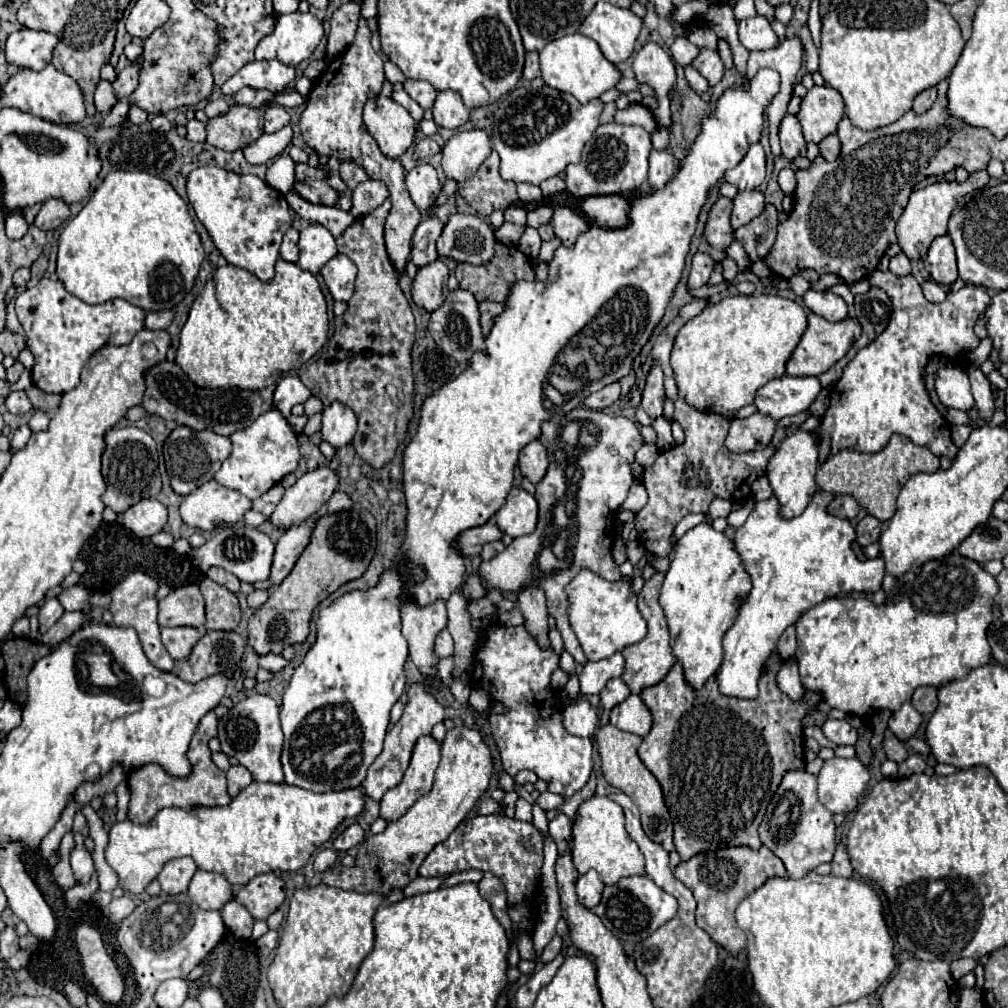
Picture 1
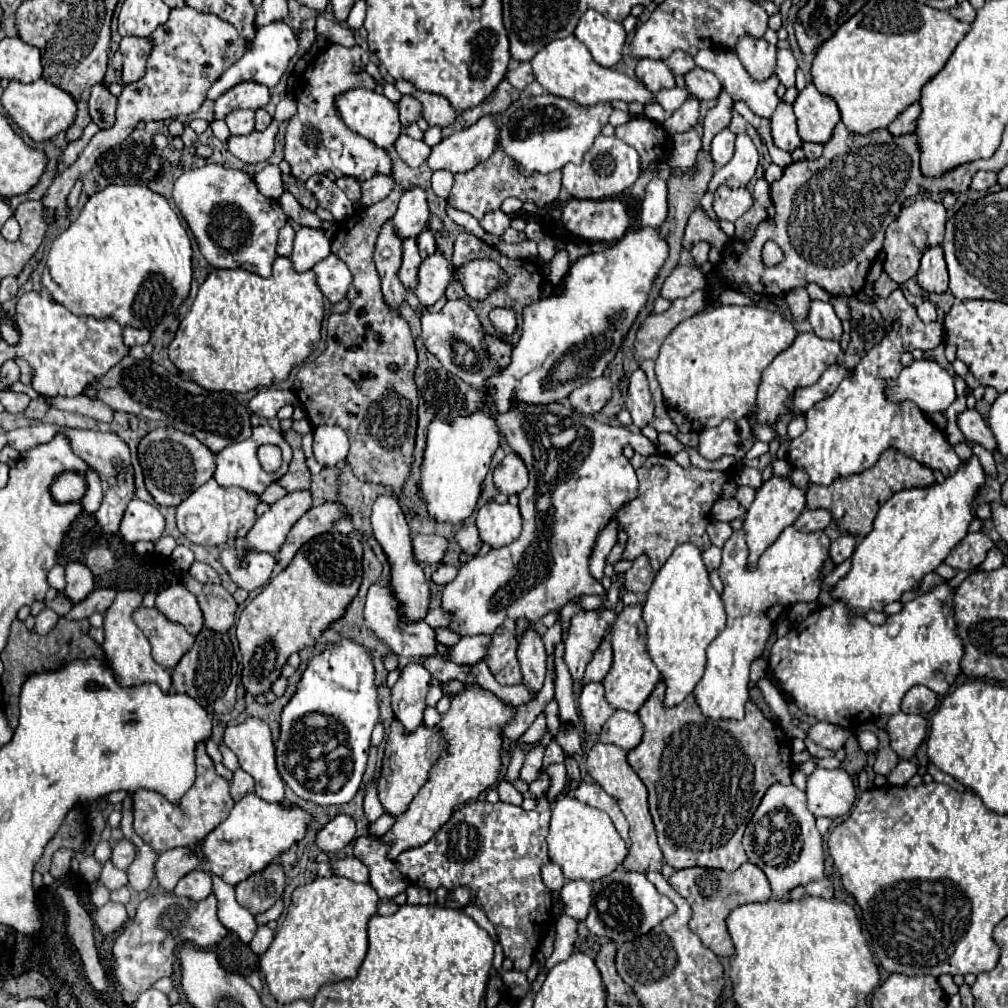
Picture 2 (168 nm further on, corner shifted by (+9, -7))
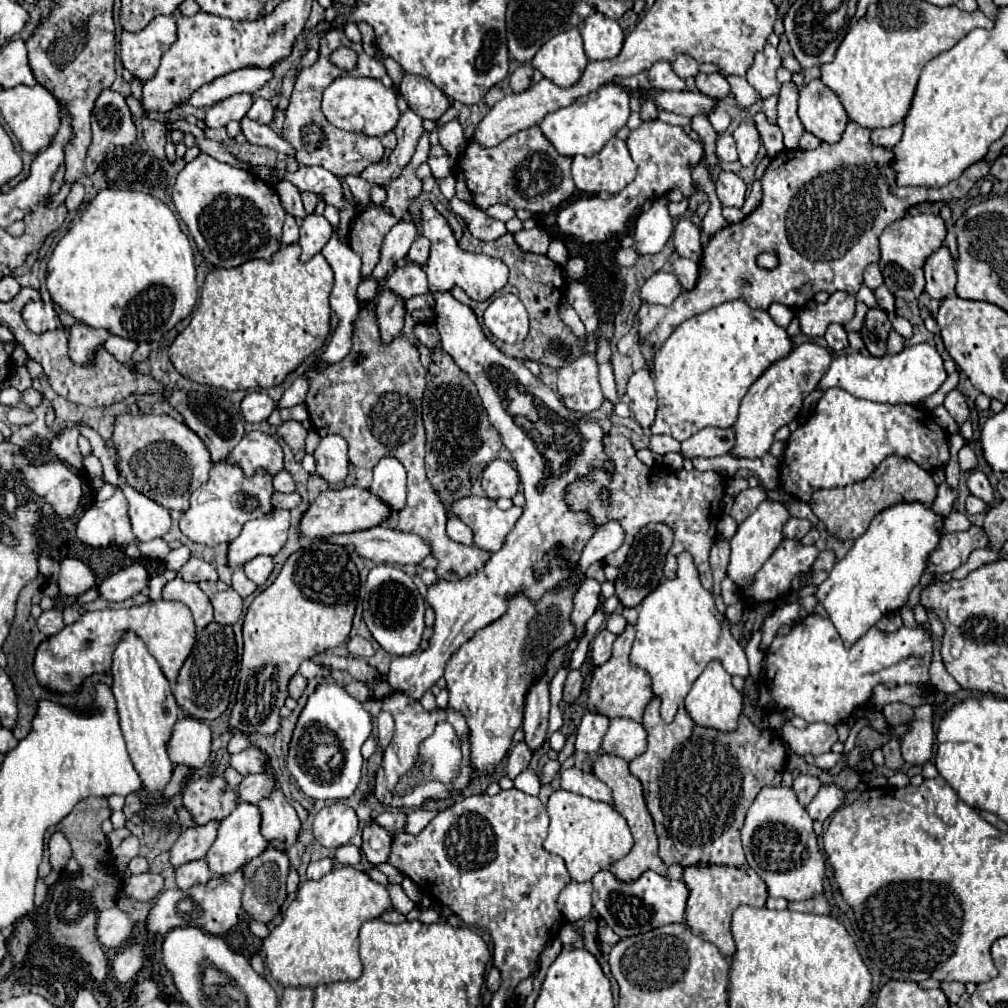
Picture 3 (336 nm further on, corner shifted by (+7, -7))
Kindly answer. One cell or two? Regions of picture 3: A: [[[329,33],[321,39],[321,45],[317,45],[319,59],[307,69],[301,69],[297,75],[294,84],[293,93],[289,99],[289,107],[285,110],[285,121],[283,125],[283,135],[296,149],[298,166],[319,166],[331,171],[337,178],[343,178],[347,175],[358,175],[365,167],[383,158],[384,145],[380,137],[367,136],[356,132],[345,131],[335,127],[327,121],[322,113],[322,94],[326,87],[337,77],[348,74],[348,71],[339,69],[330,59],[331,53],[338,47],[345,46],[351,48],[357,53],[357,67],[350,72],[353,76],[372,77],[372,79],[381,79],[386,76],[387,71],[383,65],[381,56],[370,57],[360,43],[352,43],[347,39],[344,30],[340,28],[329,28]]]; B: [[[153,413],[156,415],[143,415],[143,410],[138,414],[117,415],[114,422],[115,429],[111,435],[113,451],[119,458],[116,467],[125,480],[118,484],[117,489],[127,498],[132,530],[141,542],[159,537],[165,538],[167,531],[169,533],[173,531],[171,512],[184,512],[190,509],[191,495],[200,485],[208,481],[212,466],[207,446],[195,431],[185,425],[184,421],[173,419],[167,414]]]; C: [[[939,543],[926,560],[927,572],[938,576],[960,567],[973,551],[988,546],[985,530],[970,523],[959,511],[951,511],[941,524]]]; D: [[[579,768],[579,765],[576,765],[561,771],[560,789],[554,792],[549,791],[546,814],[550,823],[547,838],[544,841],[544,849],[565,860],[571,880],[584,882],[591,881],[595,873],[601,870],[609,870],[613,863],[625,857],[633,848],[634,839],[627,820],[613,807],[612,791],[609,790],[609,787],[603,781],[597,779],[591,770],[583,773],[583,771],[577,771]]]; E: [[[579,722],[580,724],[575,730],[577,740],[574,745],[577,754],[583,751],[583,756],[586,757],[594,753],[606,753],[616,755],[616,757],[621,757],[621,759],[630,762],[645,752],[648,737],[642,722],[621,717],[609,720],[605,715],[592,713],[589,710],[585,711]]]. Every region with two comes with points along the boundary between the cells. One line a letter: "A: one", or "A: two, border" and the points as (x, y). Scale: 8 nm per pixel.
A: one
B: two, border (125, 482), (138, 492), (162, 504), (171, 511)
C: two, border (971, 526), (965, 530), (947, 532), (941, 535)
D: two, border (560, 789), (570, 790), (611, 804)
E: two, border (610, 720), (601, 741), (600, 752)

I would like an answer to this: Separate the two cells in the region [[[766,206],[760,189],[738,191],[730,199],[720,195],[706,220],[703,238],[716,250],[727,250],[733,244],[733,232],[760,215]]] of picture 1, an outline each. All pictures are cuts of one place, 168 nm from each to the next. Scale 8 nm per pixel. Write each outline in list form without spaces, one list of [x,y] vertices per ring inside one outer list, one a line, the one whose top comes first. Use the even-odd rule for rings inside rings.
[[[760,189],[738,191],[731,199],[732,232],[759,216],[764,206],[766,206],[765,196]]]
[[[720,195],[712,205],[706,220],[703,238],[716,250],[727,250],[733,244],[731,199]]]

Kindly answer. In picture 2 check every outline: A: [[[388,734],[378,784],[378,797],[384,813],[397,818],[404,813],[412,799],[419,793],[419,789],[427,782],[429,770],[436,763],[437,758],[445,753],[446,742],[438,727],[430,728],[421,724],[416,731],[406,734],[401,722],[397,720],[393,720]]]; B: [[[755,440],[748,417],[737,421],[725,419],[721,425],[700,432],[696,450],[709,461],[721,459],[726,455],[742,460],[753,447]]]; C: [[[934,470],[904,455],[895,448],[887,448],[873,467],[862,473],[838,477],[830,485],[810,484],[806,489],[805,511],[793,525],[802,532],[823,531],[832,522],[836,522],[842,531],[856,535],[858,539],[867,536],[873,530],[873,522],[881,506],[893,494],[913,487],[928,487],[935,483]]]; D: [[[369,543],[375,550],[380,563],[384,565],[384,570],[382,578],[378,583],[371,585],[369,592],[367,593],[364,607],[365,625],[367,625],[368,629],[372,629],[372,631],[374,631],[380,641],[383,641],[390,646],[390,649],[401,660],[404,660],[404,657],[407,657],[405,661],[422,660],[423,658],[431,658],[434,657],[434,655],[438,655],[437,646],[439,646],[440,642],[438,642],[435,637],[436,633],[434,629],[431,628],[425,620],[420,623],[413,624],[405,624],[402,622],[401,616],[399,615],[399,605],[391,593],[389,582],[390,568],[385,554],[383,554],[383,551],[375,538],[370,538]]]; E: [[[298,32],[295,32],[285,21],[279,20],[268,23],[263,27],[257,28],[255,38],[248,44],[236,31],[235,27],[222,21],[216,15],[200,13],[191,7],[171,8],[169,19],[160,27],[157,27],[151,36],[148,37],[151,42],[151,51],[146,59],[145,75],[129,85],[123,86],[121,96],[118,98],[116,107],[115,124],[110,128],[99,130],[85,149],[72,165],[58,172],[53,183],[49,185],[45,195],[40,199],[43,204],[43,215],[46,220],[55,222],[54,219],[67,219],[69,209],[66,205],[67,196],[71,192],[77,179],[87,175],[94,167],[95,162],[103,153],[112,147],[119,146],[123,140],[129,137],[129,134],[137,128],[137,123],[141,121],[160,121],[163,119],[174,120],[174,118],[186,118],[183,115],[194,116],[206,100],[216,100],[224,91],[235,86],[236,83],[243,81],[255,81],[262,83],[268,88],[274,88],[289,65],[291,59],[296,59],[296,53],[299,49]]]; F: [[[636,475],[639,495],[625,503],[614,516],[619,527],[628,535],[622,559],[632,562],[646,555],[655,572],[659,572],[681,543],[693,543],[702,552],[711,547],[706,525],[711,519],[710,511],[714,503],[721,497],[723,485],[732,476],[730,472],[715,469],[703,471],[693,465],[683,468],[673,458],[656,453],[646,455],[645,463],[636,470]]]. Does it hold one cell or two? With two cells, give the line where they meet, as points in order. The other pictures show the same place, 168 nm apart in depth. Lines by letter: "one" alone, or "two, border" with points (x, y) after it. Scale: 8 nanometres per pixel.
A: one
B: one
C: two, border (807, 508), (826, 508), (833, 515), (834, 521)
D: one
E: two, border (250, 44), (247, 50), (208, 89), (206, 92), (207, 99)
F: one

